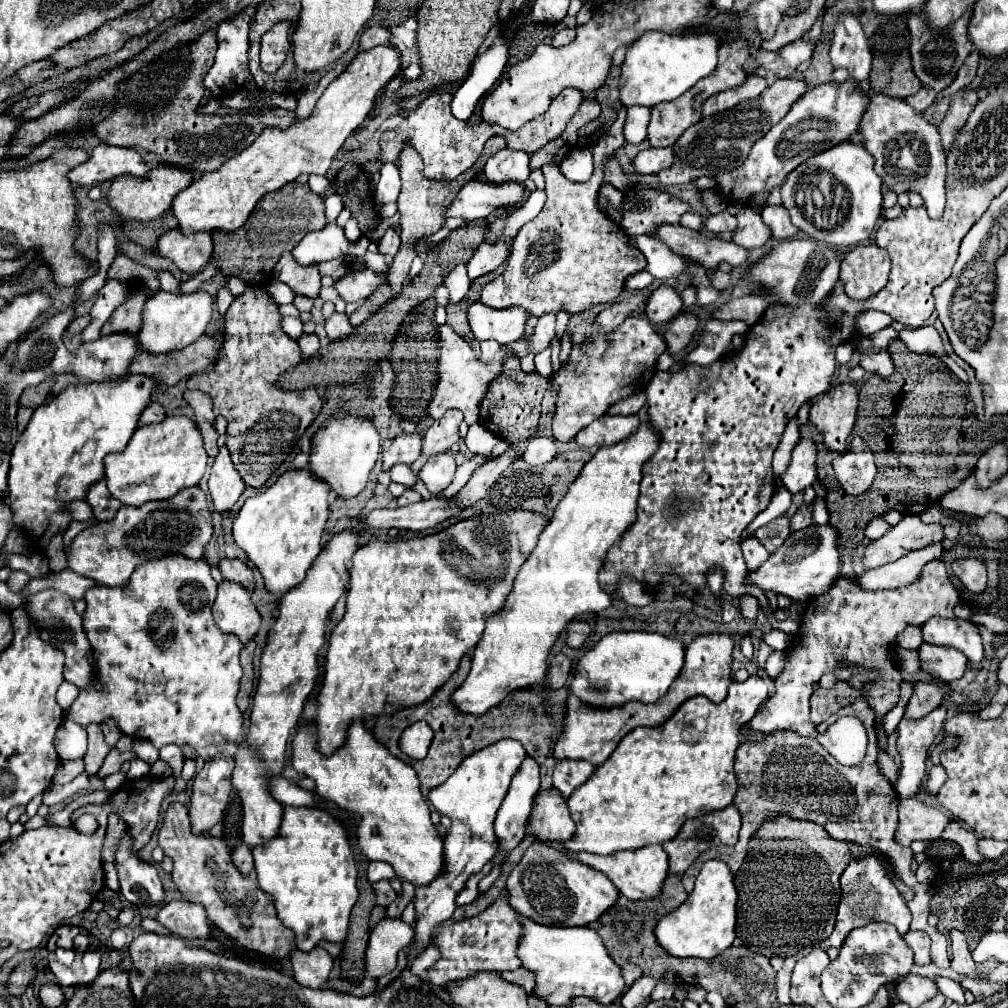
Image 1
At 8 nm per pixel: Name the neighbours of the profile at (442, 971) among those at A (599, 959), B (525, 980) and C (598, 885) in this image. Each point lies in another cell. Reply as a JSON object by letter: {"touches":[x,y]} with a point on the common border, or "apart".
{"A":{"touches":[518,940]},"B":{"touches":[511,970]},"C":{"touches":[512,907]}}

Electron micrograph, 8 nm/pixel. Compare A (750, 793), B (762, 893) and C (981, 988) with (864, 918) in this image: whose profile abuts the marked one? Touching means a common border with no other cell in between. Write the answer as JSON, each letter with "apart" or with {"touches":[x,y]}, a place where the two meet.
{"A":{"touches":[909,914]},"B":{"touches":[840,878]},"C":"apart"}

